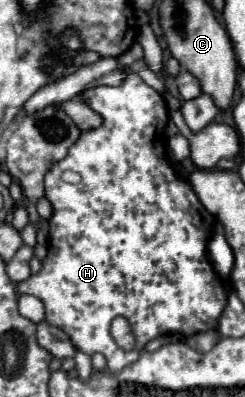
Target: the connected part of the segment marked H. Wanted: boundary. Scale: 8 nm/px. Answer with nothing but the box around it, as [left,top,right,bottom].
[16,72,228,374]

